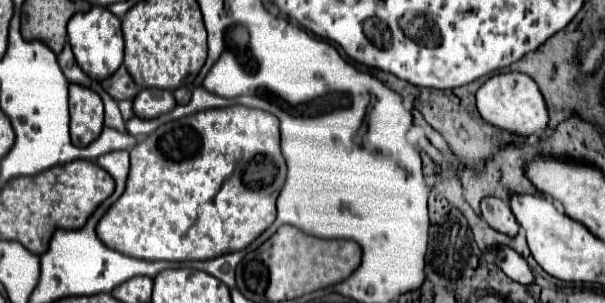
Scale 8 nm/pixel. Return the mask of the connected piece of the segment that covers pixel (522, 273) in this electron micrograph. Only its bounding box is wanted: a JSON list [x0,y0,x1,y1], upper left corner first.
[492,247,534,285]

